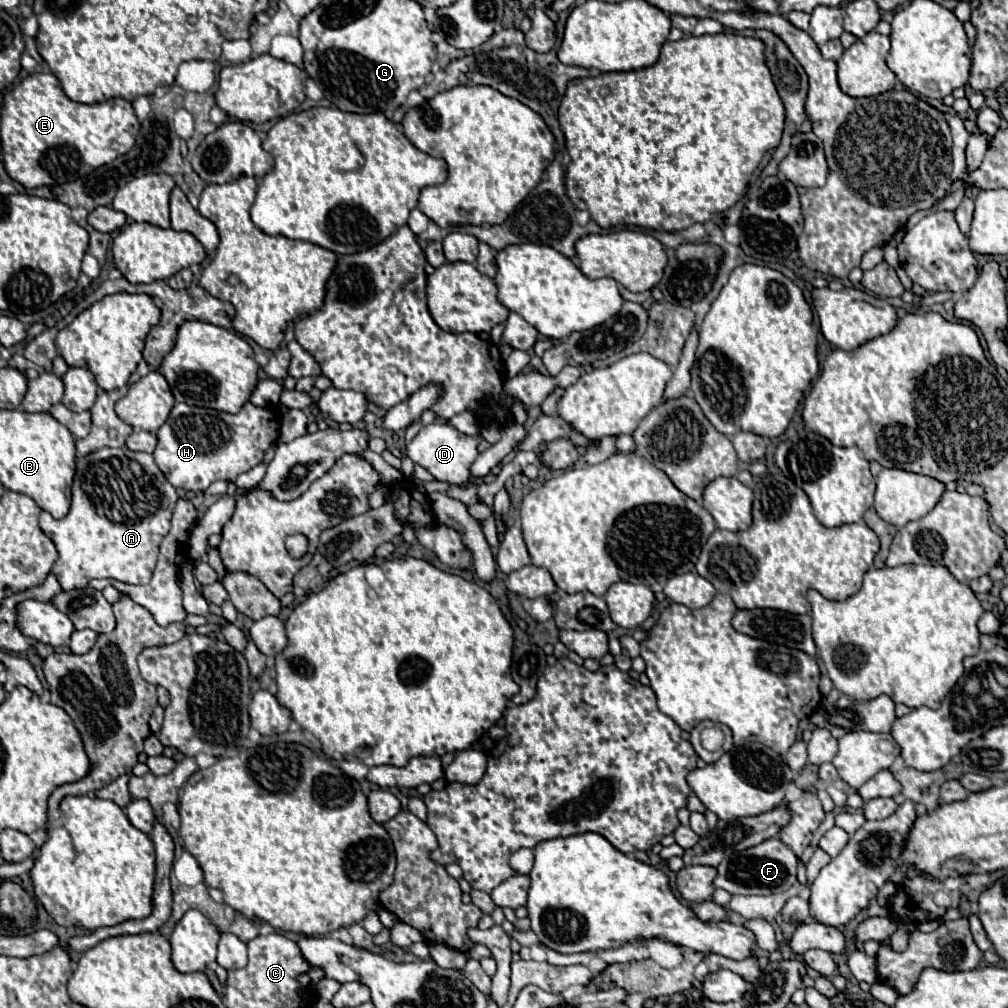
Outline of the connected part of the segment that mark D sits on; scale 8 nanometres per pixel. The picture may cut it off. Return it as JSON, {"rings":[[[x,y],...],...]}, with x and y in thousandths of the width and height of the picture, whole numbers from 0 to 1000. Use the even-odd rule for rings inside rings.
{"rings":[[[428,420],[420,422],[416,430],[410,434],[410,438],[404,441],[404,453],[422,463],[434,477],[441,477],[445,481],[461,481],[467,473],[465,463],[473,455],[473,434],[463,434],[461,430],[455,430],[445,420]]]}

